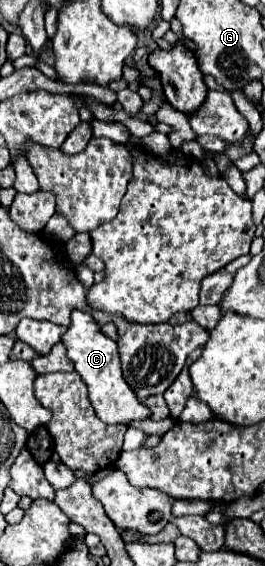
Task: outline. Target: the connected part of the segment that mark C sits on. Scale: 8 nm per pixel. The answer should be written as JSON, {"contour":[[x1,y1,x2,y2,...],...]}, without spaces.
{"contour":[[74,309,68,331,62,335,68,357,74,361,76,371,82,375,82,381,88,387,88,399,96,409,96,415,104,423,130,423,134,419,146,419,150,411,140,403,130,385,122,377,122,361,118,355,116,341,102,333,102,327,92,319,90,313]]}

